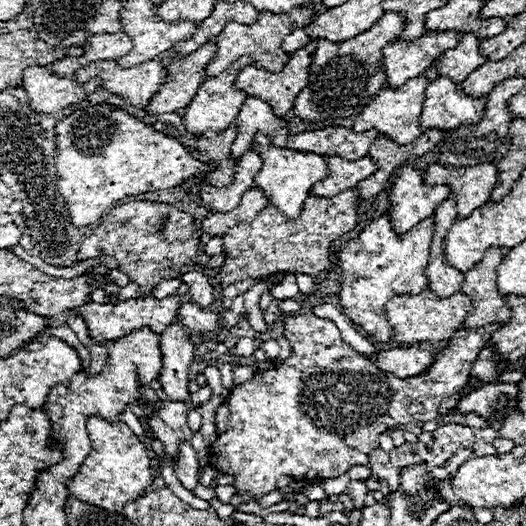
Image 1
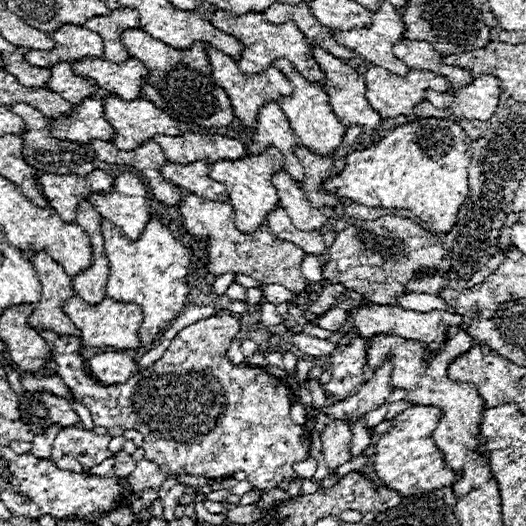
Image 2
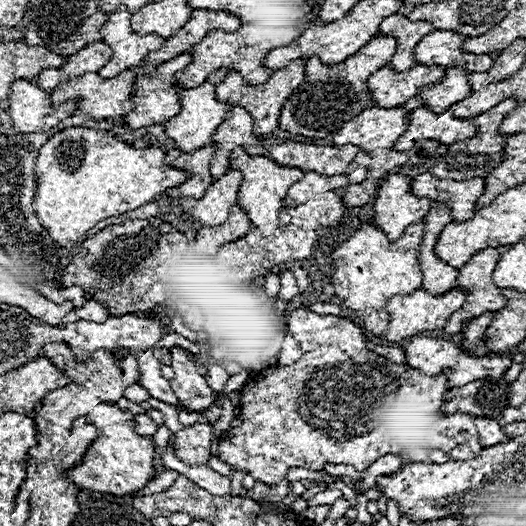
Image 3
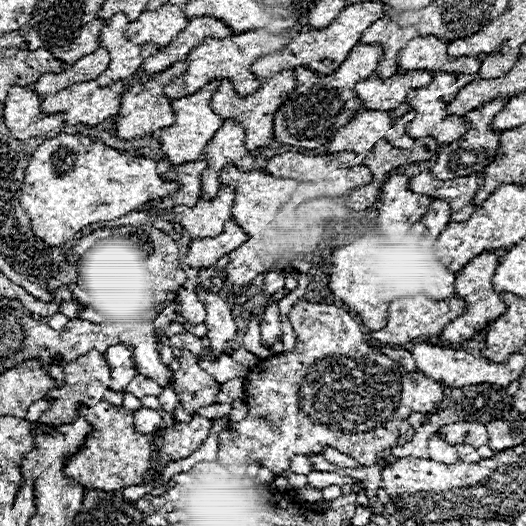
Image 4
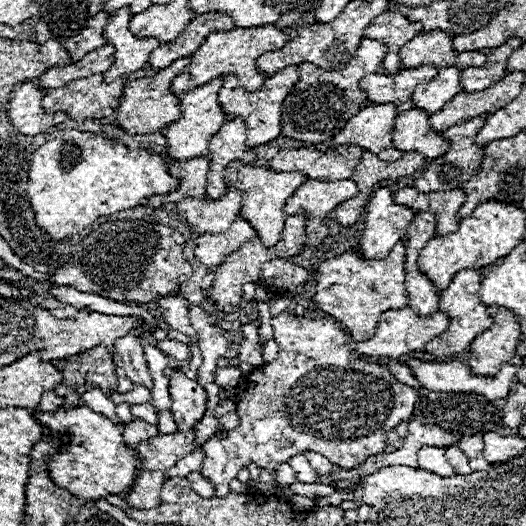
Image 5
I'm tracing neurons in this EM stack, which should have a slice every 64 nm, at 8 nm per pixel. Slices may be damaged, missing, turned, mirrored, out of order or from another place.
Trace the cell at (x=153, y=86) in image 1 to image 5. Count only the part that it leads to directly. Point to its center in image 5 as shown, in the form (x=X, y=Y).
(x=90, y=99)

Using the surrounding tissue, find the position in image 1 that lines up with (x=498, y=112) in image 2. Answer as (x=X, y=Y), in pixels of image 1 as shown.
(x=22, y=109)

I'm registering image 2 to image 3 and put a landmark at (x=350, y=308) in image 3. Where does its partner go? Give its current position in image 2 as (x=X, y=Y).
(x=177, y=313)

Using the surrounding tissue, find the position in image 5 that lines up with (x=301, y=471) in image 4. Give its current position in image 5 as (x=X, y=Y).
(x=291, y=481)

